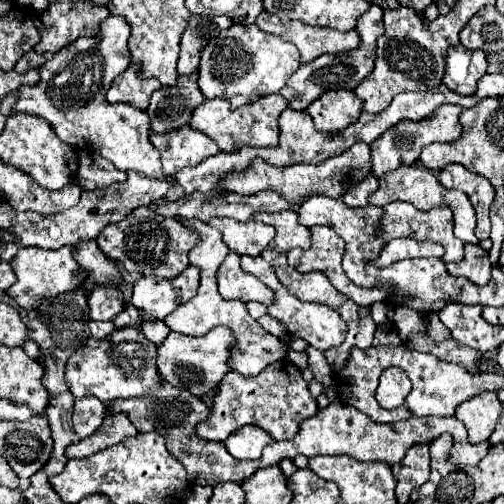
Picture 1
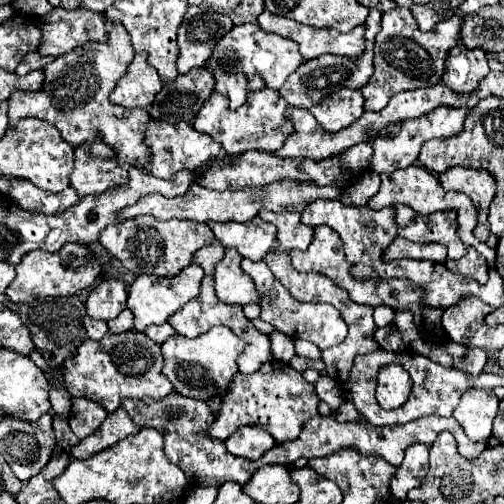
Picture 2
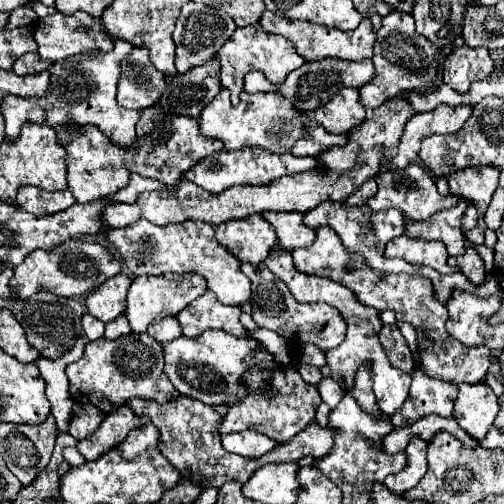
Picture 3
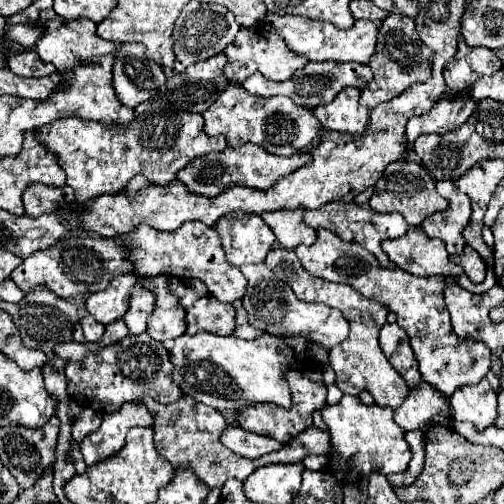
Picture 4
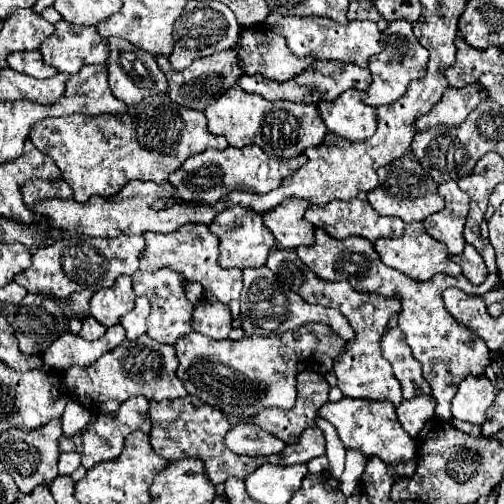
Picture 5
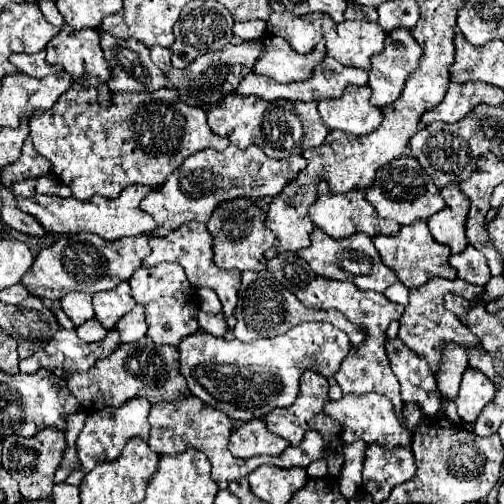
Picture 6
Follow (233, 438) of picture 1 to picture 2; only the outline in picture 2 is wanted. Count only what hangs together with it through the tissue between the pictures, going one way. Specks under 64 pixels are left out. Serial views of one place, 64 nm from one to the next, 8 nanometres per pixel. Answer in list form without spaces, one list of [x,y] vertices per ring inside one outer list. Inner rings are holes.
[[[244,426],[238,432],[234,432],[224,444],[234,456],[258,460],[276,444],[276,440],[258,426]]]

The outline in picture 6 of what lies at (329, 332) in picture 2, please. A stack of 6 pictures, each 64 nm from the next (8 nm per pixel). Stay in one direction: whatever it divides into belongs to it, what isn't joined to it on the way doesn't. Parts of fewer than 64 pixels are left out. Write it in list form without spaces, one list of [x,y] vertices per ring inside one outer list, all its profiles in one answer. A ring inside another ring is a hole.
[[[264,270],[264,272],[242,272],[242,286],[240,286],[240,292],[238,292],[238,304],[236,304],[234,314],[236,314],[234,336],[242,342],[256,340],[258,336],[260,338],[272,338],[272,336],[284,334],[300,322],[330,322],[330,324],[334,324],[336,328],[344,330],[350,336],[350,342],[352,342],[354,348],[358,348],[366,338],[366,332],[360,326],[352,324],[342,312],[306,308],[268,270]]]

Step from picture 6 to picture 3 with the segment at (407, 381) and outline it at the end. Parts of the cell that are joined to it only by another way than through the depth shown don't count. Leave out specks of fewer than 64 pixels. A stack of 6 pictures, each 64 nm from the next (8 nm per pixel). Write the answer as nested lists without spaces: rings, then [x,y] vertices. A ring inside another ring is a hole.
[[[384,324],[382,330],[378,332],[378,338],[380,338],[380,344],[384,346],[392,366],[396,366],[404,374],[412,376],[412,372],[414,372],[414,354],[410,352],[400,328],[396,324]]]

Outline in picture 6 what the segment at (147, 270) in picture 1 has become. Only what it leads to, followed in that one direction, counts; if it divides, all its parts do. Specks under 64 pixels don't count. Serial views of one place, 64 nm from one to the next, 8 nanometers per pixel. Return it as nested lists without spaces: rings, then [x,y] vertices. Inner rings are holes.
[[[188,222],[182,228],[168,234],[166,238],[150,238],[150,248],[152,248],[152,252],[144,260],[144,266],[156,266],[160,262],[178,262],[184,268],[190,284],[196,288],[202,288],[202,286],[212,288],[222,302],[224,316],[226,318],[232,316],[236,300],[238,300],[238,288],[240,288],[240,276],[242,274],[238,270],[220,270],[214,264],[214,260],[212,260],[212,236],[206,230],[206,224]]]

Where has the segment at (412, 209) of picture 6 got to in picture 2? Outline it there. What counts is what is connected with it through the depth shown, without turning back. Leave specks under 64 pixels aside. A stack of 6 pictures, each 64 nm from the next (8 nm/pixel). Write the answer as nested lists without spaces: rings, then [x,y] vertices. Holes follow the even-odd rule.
[[[408,166],[404,170],[394,170],[392,174],[382,174],[380,178],[382,178],[382,184],[380,184],[378,194],[374,194],[368,200],[368,206],[372,210],[380,210],[380,208],[386,208],[386,206],[398,206],[398,204],[414,208],[414,212],[418,212],[420,216],[428,216],[428,214],[438,212],[438,210],[456,210],[458,212],[457,236],[466,246],[472,246],[472,248],[477,250],[486,259],[489,268],[494,268],[495,250],[493,254],[492,248],[472,236],[472,230],[476,226],[476,208],[474,208],[474,204],[472,204],[472,200],[468,196],[464,196],[460,192],[446,192],[440,186],[440,182],[422,166]]]

